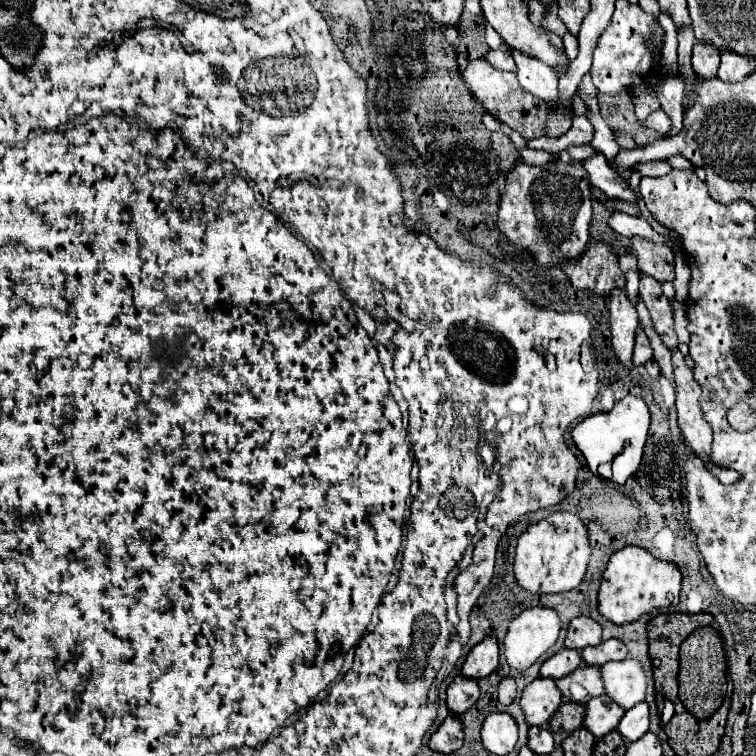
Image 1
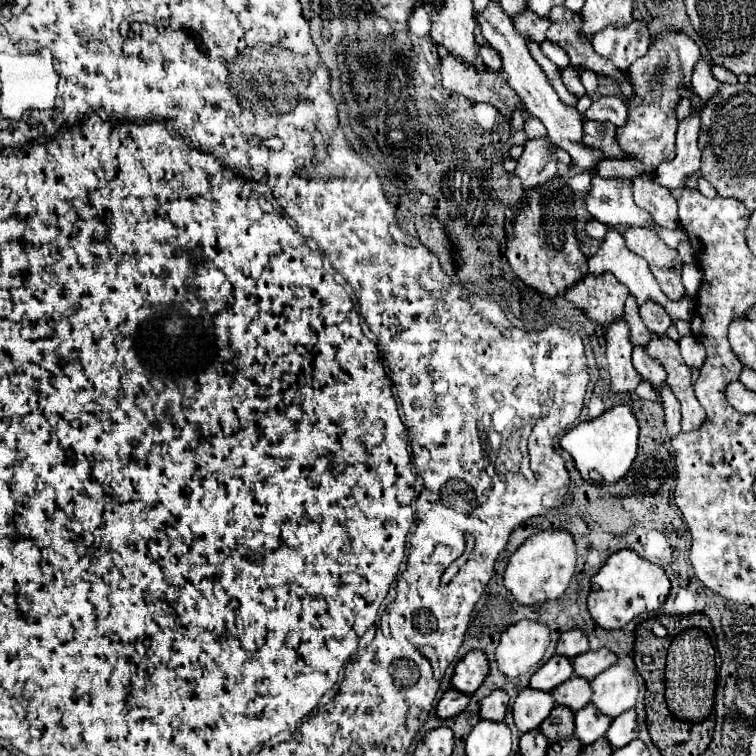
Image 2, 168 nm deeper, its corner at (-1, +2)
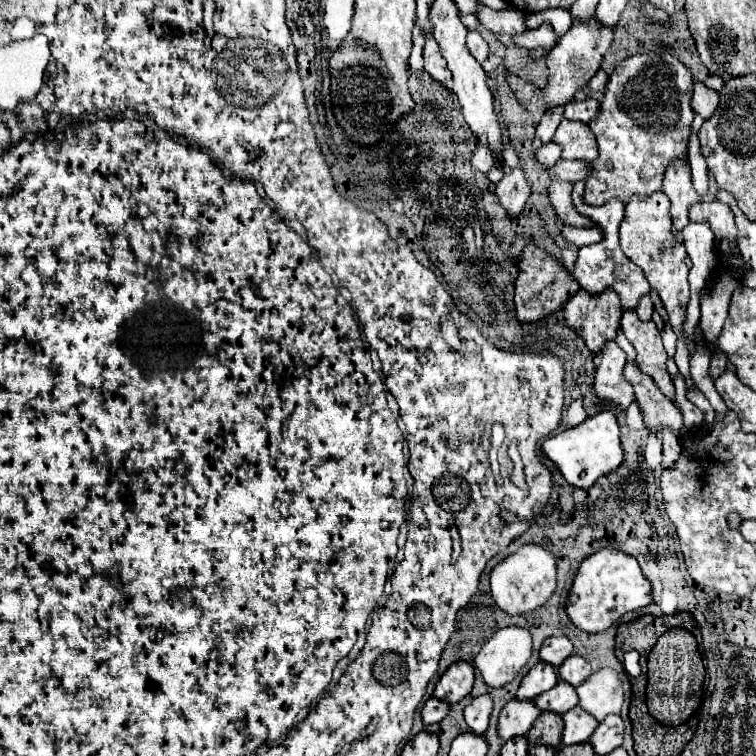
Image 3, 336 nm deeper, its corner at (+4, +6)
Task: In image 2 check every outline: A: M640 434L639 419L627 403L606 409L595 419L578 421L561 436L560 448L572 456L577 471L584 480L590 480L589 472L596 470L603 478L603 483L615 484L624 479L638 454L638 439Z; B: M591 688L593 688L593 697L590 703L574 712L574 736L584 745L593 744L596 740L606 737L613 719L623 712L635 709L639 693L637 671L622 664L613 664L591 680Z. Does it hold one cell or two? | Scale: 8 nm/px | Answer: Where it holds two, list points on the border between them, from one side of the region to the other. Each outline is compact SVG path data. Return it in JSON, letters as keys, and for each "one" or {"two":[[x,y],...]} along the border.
{"A":"one","B":{"two":[[590,703],[599,711],[613,718]]}}

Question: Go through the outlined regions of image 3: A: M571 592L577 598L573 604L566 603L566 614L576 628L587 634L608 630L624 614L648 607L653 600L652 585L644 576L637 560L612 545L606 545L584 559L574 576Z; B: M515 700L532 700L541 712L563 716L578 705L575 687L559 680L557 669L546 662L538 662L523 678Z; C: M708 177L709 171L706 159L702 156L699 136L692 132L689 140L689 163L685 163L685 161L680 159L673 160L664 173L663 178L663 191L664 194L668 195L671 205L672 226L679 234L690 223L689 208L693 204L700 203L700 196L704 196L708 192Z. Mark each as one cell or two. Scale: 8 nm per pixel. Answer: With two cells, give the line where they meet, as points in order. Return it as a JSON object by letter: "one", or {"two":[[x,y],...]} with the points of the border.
{"A":"one","B":{"two":[[559,681],[545,691],[532,700]]},"C":{"two":[[689,163],[693,188],[700,195]]}}

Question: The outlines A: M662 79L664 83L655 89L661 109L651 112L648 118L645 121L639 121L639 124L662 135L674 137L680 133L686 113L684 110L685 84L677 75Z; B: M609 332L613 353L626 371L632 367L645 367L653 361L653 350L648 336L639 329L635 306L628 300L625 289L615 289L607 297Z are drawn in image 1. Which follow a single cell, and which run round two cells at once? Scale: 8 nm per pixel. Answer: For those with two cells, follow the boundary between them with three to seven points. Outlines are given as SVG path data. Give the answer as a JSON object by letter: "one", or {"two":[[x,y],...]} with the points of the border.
{"A":{"two":[[660,109],[663,109],[670,118],[667,134]]},"B":{"two":[[638,328],[635,332],[632,350],[631,362],[633,366]]}}

